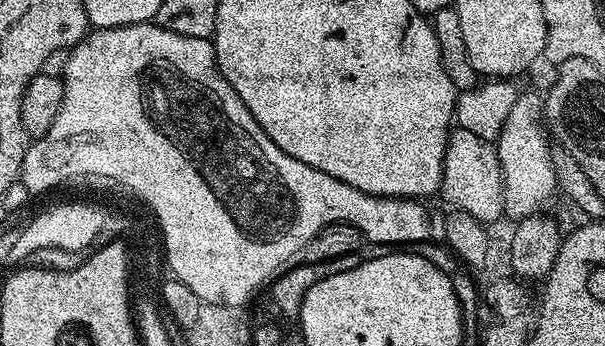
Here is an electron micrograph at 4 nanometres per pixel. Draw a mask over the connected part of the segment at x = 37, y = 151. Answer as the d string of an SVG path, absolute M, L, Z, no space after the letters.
M154 23L145 25L122 25L116 29L95 29L66 54L67 62L63 65L63 98L61 111L57 111L57 119L53 119L53 127L43 137L34 138L25 155L25 163L19 172L21 184L27 188L28 194L43 193L70 177L89 179L97 171L115 173L123 181L124 190L131 188L139 196L138 200L159 209L159 224L162 230L165 261L173 272L174 280L185 283L193 295L205 299L209 303L222 305L246 306L246 301L262 287L266 286L288 264L290 257L295 257L326 225L335 225L340 221L343 225L352 225L360 229L376 246L414 247L420 241L426 241L432 235L431 217L422 200L409 197L374 197L365 191L357 191L357 187L349 187L349 183L341 183L341 179L333 179L333 175L325 175L325 171L317 171L317 167L309 167L309 163L301 163L273 143L265 131L249 115L245 103L229 87L229 83L219 73L215 65L215 46L208 38L177 35L173 31L165 31Z

